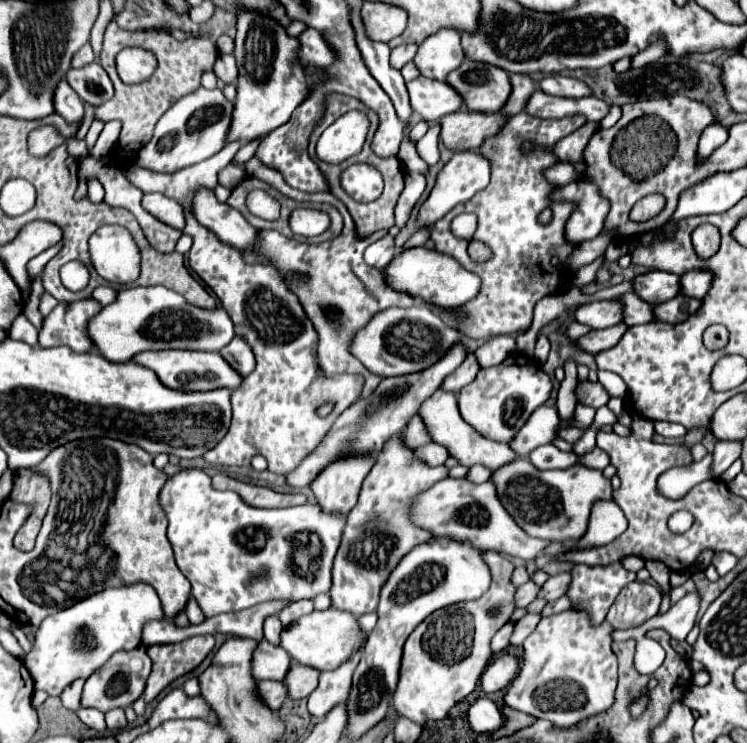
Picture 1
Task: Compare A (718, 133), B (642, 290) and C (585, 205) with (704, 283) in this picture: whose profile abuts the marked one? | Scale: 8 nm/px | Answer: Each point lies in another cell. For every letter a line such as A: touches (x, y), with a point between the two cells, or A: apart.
A: apart
B: touches (679, 285)
C: apart

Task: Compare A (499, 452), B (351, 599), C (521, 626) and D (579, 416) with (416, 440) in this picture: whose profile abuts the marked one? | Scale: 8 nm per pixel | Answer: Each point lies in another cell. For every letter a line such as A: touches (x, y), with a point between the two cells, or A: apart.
A: touches (424, 426)
B: touches (404, 444)
C: apart
D: apart

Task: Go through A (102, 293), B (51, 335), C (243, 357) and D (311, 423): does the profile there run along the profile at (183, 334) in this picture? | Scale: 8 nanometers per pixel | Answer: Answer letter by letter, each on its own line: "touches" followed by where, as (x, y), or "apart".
A: touches (114, 301)
B: touches (87, 329)
C: touches (227, 344)
D: touches (228, 316)

